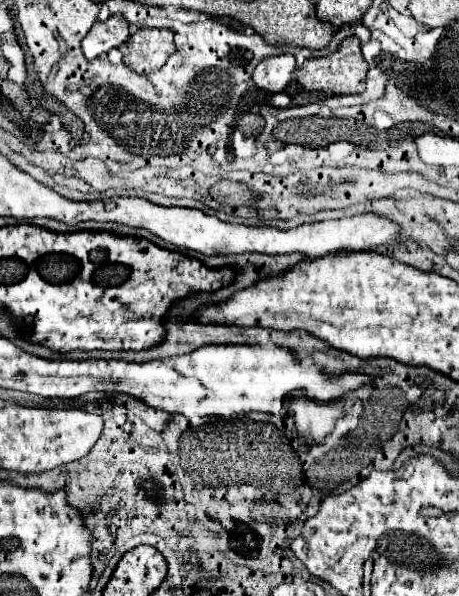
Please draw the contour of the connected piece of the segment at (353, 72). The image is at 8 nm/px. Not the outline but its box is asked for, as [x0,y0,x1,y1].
[295,35,367,95]

